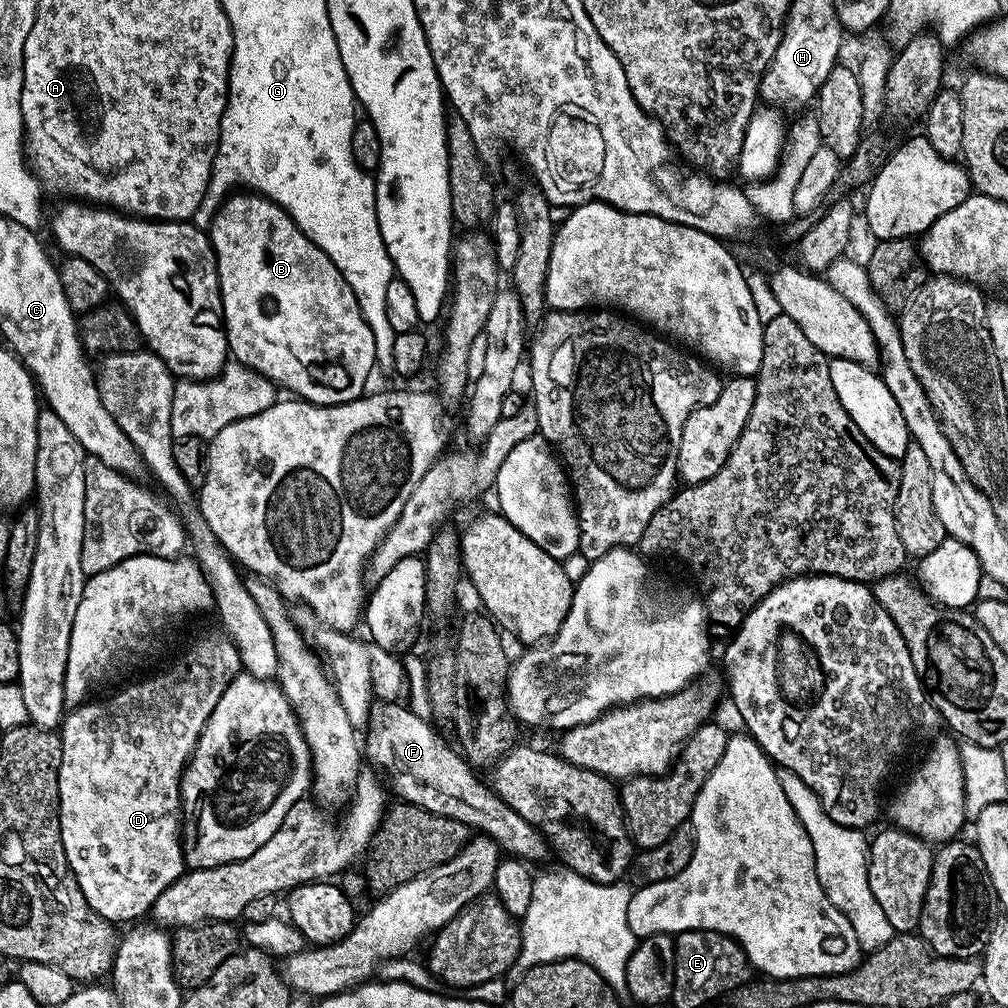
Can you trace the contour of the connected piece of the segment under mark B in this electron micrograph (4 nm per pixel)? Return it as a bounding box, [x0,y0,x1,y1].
[210,190,377,404]

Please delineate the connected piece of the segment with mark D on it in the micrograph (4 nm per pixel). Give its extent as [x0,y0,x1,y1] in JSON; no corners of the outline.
[58,635,240,926]

